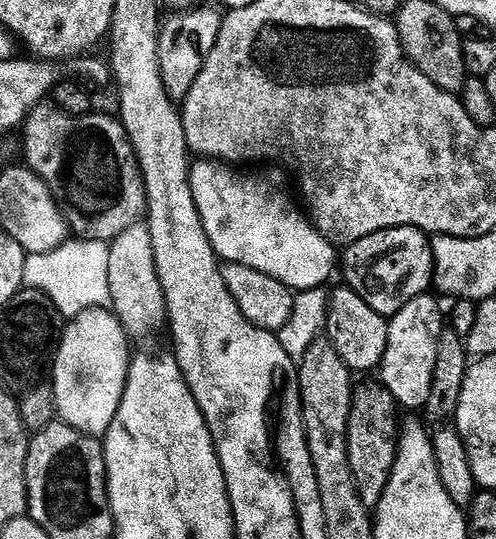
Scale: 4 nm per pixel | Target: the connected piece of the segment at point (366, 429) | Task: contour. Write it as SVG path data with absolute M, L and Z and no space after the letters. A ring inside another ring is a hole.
M374 381L367 387L358 387L354 393L354 406L350 409L350 424L346 440L348 441L348 461L354 478L354 488L358 491L358 500L367 509L377 508L384 497L390 474L394 468L394 458L398 455L396 438L400 433L398 415L400 408L392 393L381 382Z

